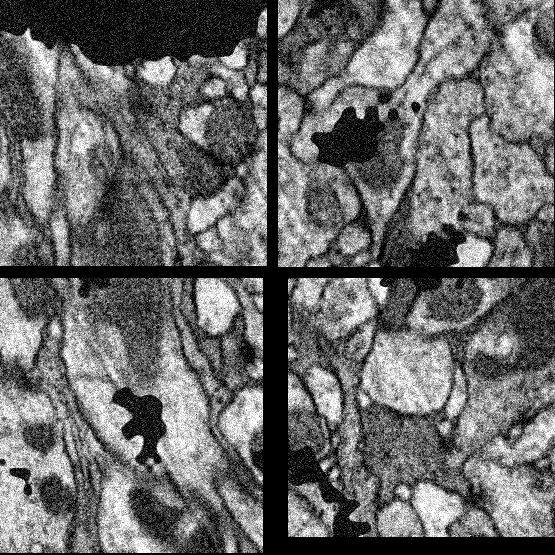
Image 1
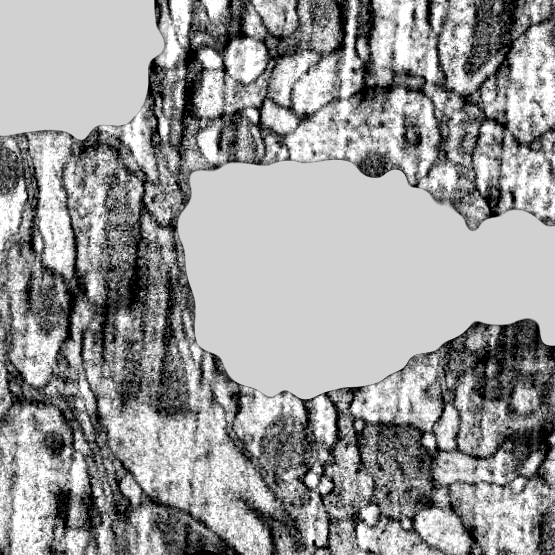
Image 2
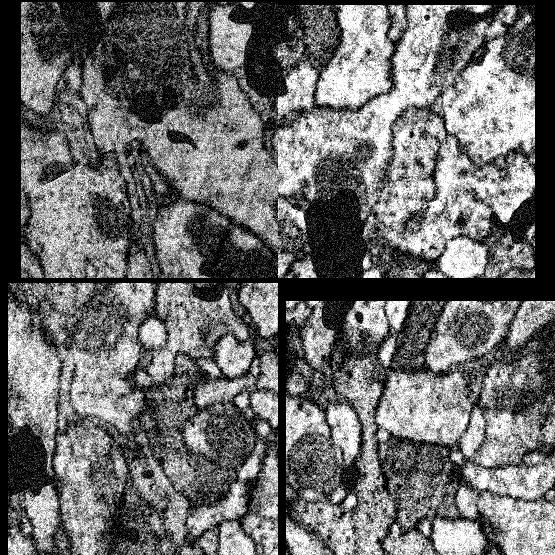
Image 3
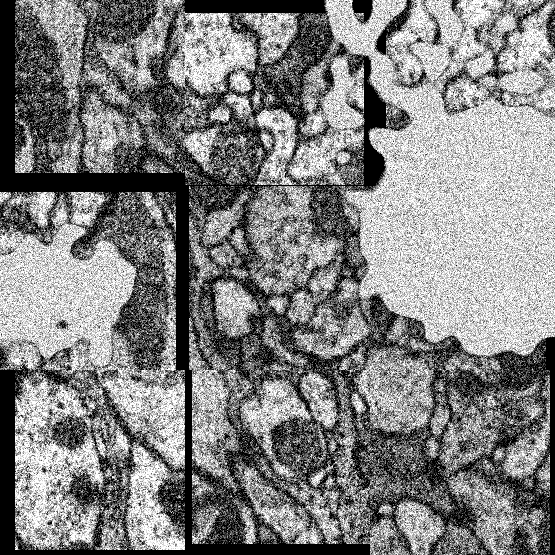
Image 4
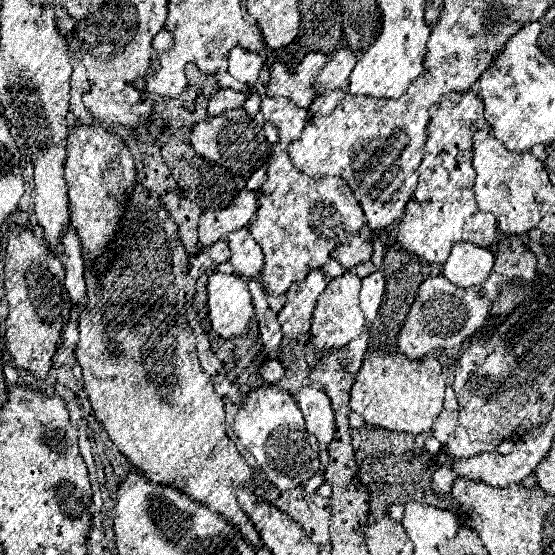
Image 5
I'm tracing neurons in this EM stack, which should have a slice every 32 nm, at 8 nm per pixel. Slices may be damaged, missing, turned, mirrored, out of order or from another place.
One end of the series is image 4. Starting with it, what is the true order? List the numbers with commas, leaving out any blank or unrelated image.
4, 1, 5, 3, 2

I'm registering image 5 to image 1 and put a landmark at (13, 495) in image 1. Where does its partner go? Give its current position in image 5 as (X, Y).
(28, 497)

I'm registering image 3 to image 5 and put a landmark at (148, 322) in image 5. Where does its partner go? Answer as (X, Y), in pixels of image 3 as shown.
(151, 56)

